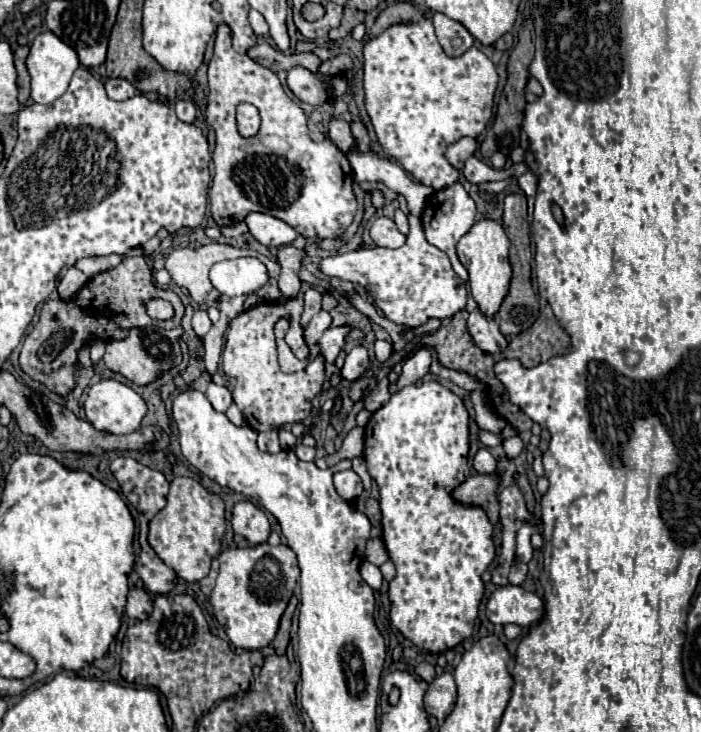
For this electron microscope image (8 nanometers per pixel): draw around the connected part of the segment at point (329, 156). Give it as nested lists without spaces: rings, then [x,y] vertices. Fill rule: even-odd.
[[[220,24],[216,30],[216,40],[214,40],[214,56],[208,64],[210,94],[208,94],[208,106],[206,106],[206,122],[216,132],[216,146],[212,152],[214,178],[212,178],[212,190],[210,190],[212,218],[216,220],[218,226],[230,226],[230,224],[242,222],[250,212],[264,212],[284,220],[304,238],[324,240],[344,232],[352,224],[352,218],[356,212],[356,196],[352,192],[352,168],[348,164],[346,154],[342,154],[336,148],[336,144],[328,138],[320,144],[312,142],[302,108],[292,98],[288,98],[278,76],[272,70],[248,58],[246,54],[234,52],[230,40],[232,40],[232,32],[228,24]],[[242,102],[254,104],[260,110],[262,124],[260,124],[258,136],[244,138],[238,132],[236,106]]]

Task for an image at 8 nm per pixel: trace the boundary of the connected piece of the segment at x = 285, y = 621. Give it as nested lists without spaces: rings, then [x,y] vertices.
[[[296,598],[290,600],[290,604],[288,604],[288,608],[286,608],[282,620],[280,620],[280,630],[278,630],[278,634],[276,634],[274,642],[272,642],[272,646],[274,646],[278,656],[282,656],[286,652],[286,646],[290,642],[290,622],[292,622],[294,610],[296,610]]]

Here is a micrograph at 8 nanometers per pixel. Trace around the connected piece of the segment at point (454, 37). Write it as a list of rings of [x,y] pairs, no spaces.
[[[440,12],[434,14],[434,28],[436,28],[438,42],[442,44],[448,56],[462,56],[474,44],[472,34],[460,22],[450,20]]]

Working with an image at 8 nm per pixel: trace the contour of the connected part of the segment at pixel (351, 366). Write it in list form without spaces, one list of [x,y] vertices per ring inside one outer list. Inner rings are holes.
[[[354,346],[346,356],[346,362],[344,362],[344,368],[342,368],[342,376],[346,380],[356,380],[356,378],[360,378],[364,374],[368,364],[370,364],[368,350],[364,346]]]

